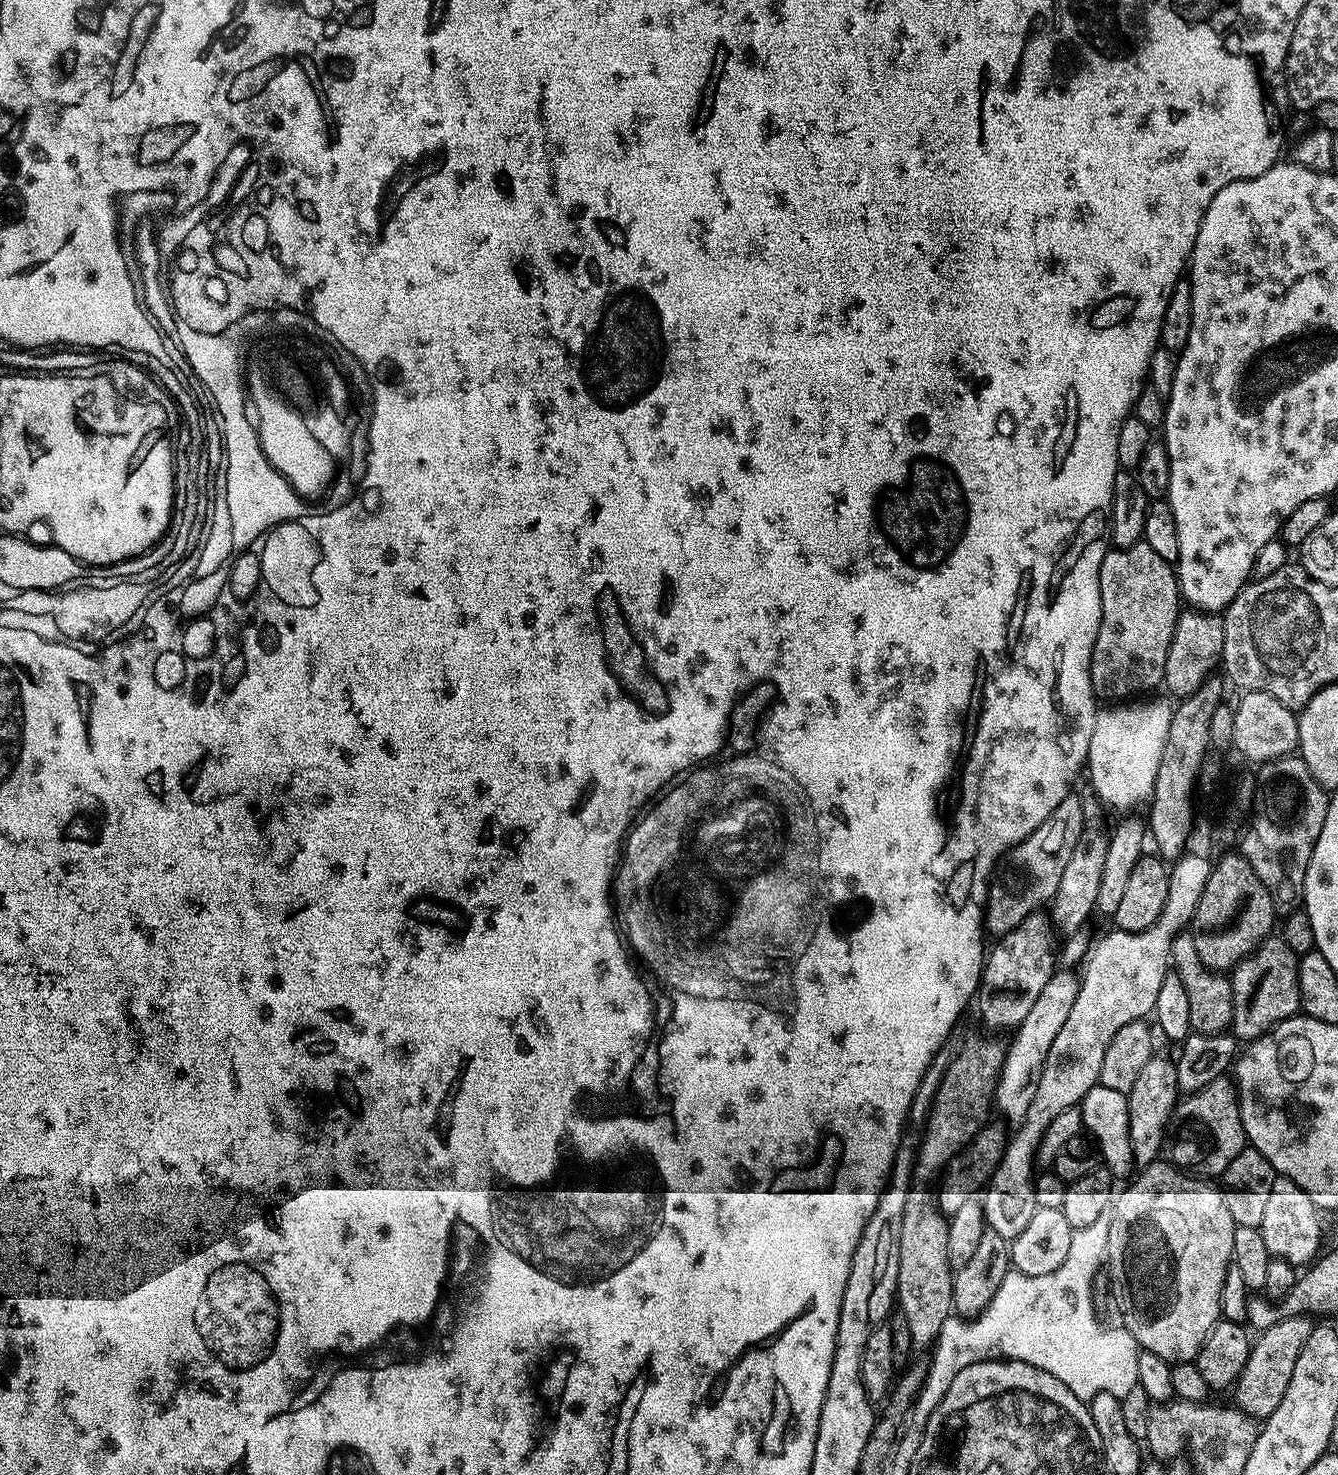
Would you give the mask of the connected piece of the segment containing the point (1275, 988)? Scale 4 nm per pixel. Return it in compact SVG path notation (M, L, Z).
M1270 934L1241 964L1231 969L1232 1015L1231 1035L1237 1041L1251 1042L1265 1036L1274 1026L1301 1011L1298 990L1298 953L1290 950L1279 935Z

